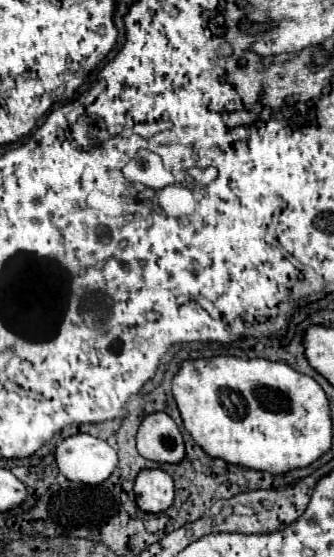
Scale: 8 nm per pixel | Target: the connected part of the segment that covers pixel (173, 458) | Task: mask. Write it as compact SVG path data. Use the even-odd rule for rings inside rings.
M165 412L143 418L137 432L137 450L143 458L159 464L179 464L185 458L183 436Z

